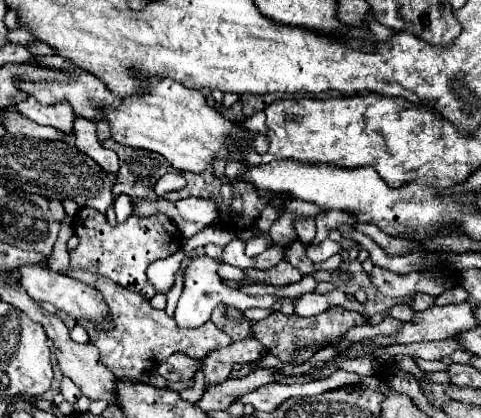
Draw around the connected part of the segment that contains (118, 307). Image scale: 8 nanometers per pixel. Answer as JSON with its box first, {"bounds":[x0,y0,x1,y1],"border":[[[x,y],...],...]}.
{"bounds":[66,269,232,381],"border":[[[68,269],[66,275],[80,279],[86,285],[94,287],[98,293],[102,293],[108,305],[108,319],[106,321],[76,319],[76,323],[88,331],[90,343],[94,343],[100,351],[100,363],[108,367],[118,379],[140,381],[144,373],[156,369],[166,357],[174,353],[184,353],[192,359],[202,359],[204,355],[208,355],[208,351],[214,351],[216,347],[228,347],[232,343],[230,335],[220,331],[212,321],[204,323],[204,327],[198,329],[180,329],[174,317],[170,317],[166,311],[152,309],[146,299],[116,285],[104,275],[94,275],[86,269]]]}

